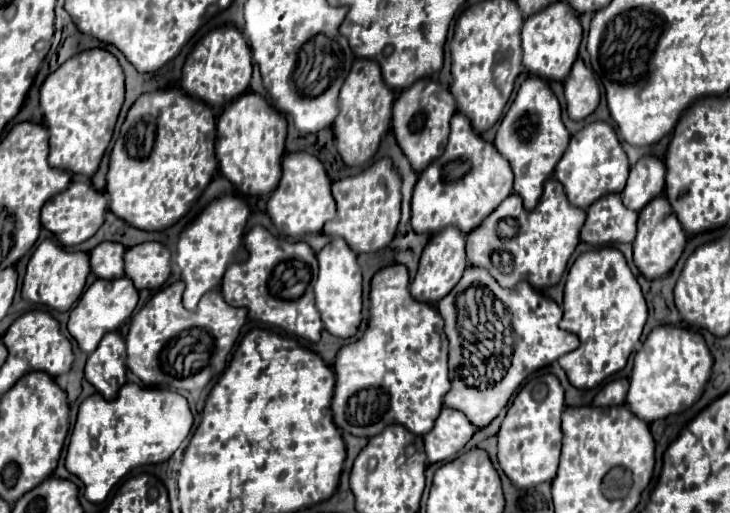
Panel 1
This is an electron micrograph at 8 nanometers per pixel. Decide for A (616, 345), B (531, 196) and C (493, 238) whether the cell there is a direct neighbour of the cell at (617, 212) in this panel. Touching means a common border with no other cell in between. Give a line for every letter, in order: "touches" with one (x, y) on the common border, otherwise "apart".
A: touches (605, 245)
B: apart
C: touches (582, 225)

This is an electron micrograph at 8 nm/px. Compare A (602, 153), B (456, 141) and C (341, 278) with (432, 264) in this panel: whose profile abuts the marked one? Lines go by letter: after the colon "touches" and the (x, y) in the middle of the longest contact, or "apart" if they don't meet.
A: apart
B: touches (449, 226)
C: apart

